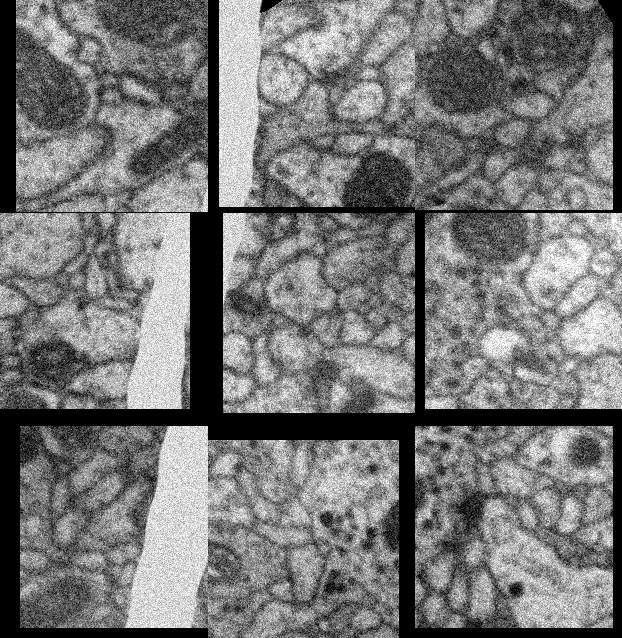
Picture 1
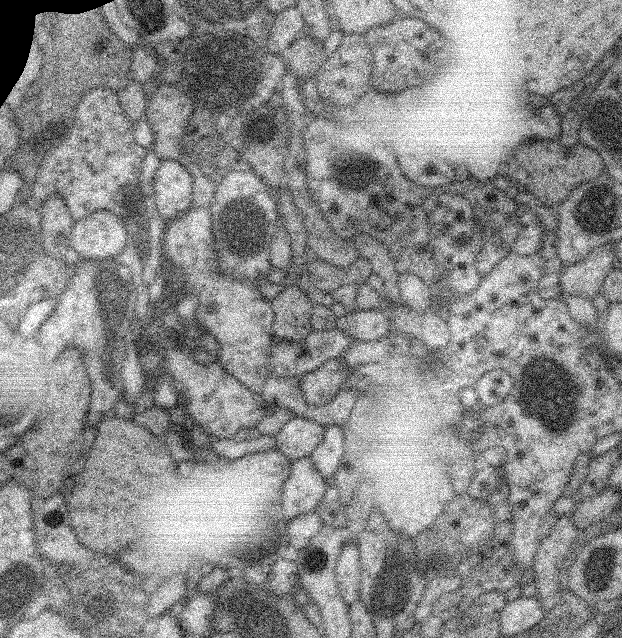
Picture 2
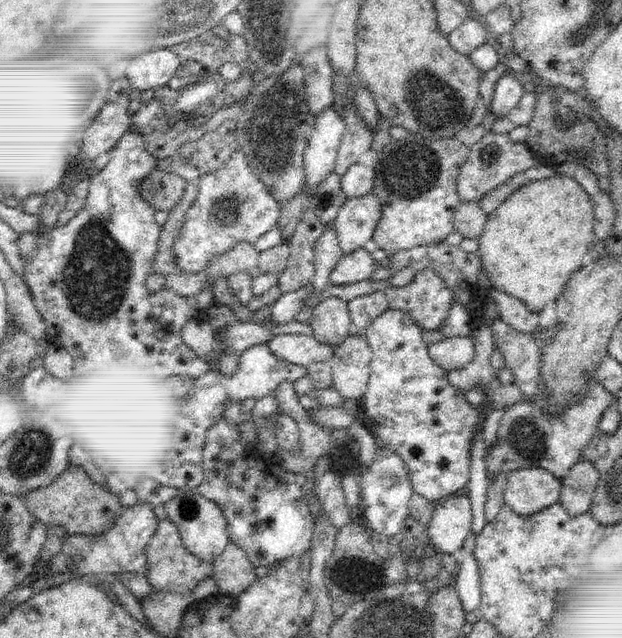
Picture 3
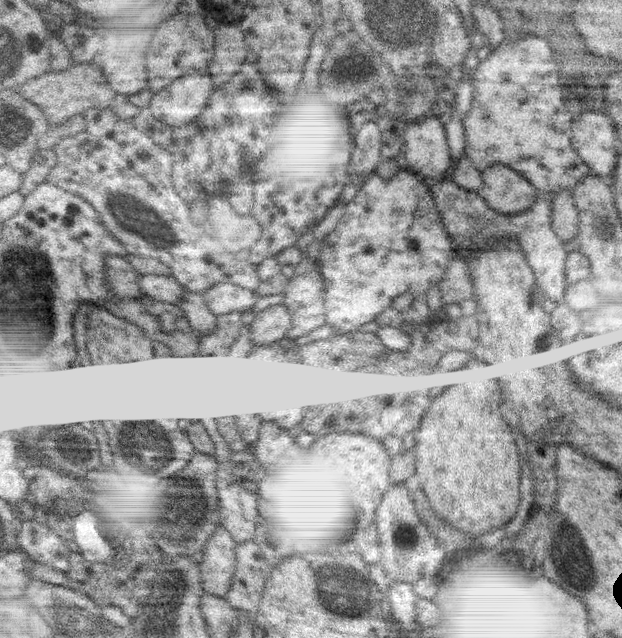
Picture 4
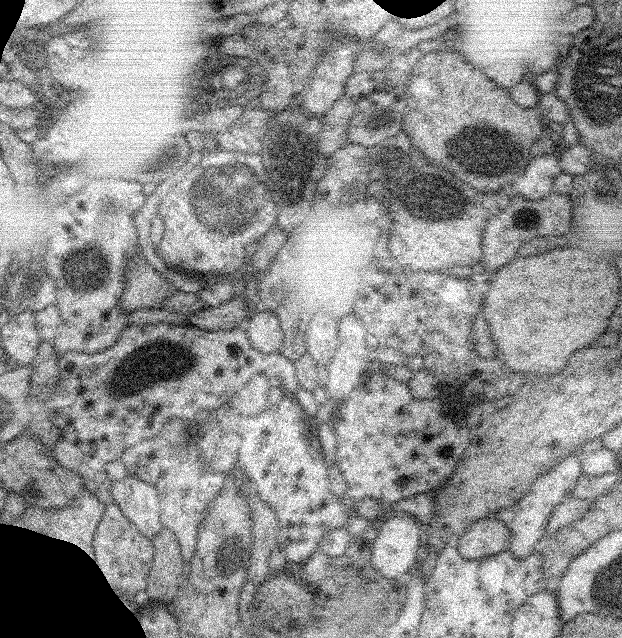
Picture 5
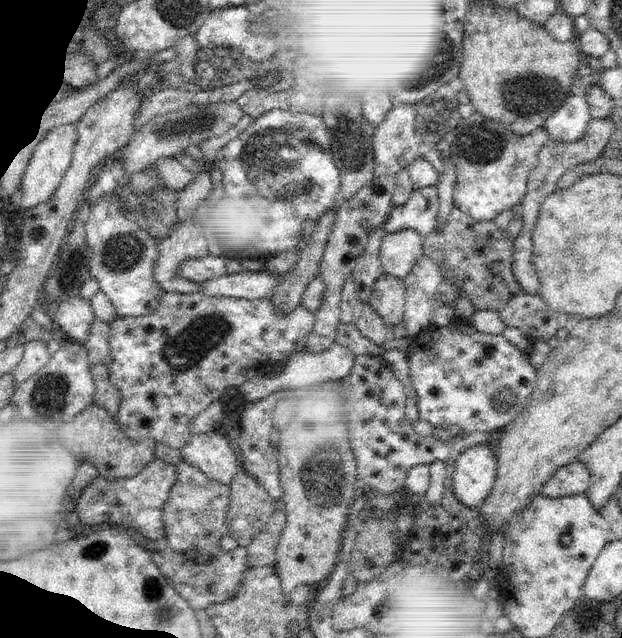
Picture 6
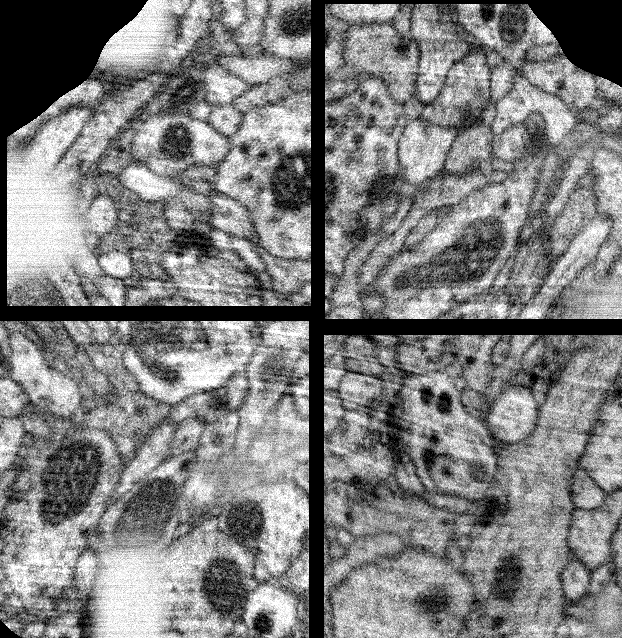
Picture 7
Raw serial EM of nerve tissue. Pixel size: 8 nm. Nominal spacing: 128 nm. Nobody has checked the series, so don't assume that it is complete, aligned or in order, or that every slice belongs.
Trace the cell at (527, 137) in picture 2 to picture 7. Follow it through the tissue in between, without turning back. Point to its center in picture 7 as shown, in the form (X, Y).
(439, 42)

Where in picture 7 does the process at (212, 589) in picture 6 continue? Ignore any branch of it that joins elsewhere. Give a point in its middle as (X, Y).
(522, 97)

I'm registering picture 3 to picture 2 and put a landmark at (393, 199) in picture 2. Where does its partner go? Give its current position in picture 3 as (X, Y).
(236, 485)

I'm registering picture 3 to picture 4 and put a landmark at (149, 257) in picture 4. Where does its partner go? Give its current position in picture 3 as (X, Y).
(197, 365)

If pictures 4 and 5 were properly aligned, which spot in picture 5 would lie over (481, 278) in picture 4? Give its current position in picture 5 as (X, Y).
(500, 441)

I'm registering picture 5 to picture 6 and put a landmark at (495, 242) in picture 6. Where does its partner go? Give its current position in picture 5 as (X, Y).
(436, 301)

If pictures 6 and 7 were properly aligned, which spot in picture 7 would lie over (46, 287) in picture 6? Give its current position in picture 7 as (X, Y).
(176, 77)

